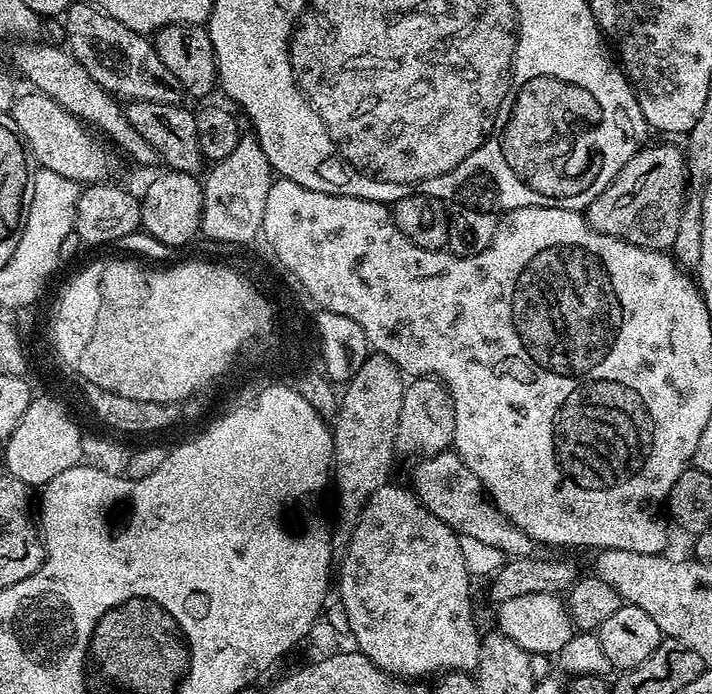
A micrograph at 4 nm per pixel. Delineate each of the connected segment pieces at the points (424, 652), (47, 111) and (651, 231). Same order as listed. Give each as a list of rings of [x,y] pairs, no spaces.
[[[389,482],[383,484],[378,490],[374,490],[374,494],[370,494],[366,506],[361,510],[360,516],[352,526],[352,537],[348,547],[343,549],[342,556],[344,556],[344,561],[341,564],[339,561],[338,564],[338,574],[340,570],[338,598],[342,602],[342,606],[350,609],[351,639],[360,640],[358,651],[366,658],[370,658],[370,662],[378,664],[384,672],[389,672],[391,676],[397,678],[432,678],[446,672],[471,673],[475,670],[478,666],[481,633],[476,632],[475,626],[472,625],[472,600],[468,597],[470,577],[466,570],[466,562],[462,558],[460,537],[457,536],[453,528],[446,526],[446,522],[442,522],[442,518],[434,518],[434,514],[430,514],[430,510],[426,510],[426,506],[419,500],[411,487],[399,488],[395,482]]]
[[[28,90],[25,96],[24,93],[17,95],[10,115],[39,167],[54,170],[81,186],[102,184],[111,177],[108,175],[112,172],[112,160],[108,157],[107,150],[95,140],[97,137],[89,131],[83,120],[58,106],[58,102],[43,96],[41,92]]]
[[[676,144],[645,146],[618,170],[614,182],[594,198],[586,209],[586,219],[595,232],[610,234],[639,248],[653,252],[671,249],[678,226],[688,183],[688,161],[683,147]]]

